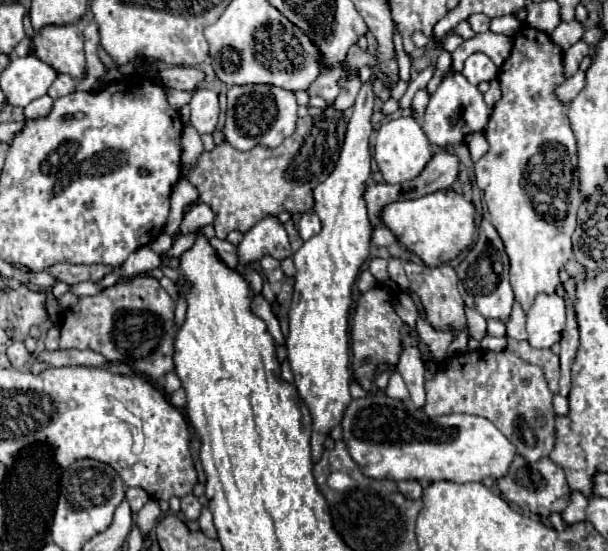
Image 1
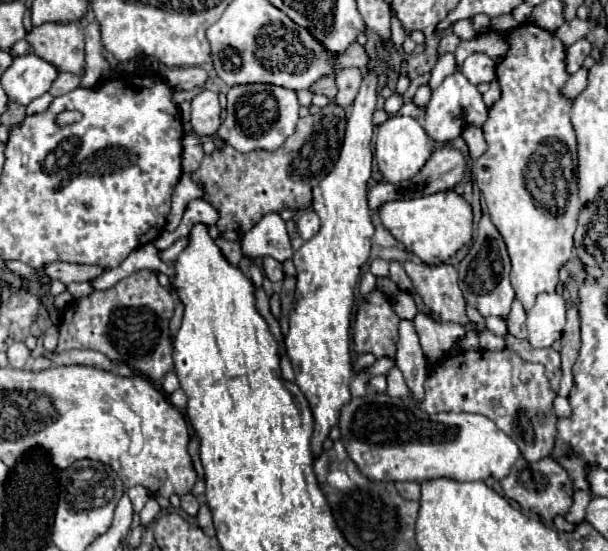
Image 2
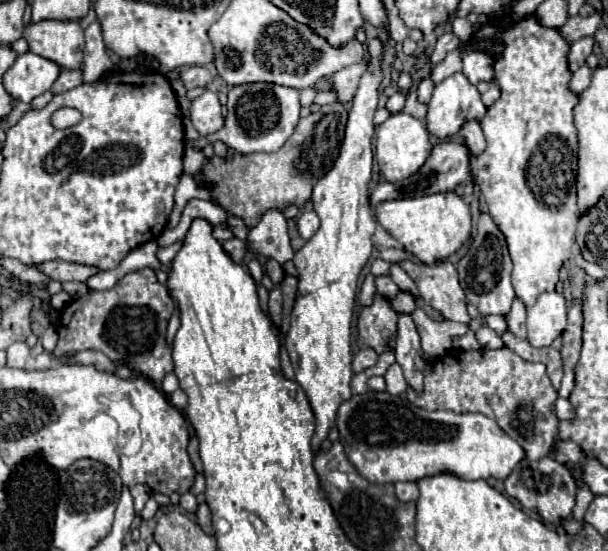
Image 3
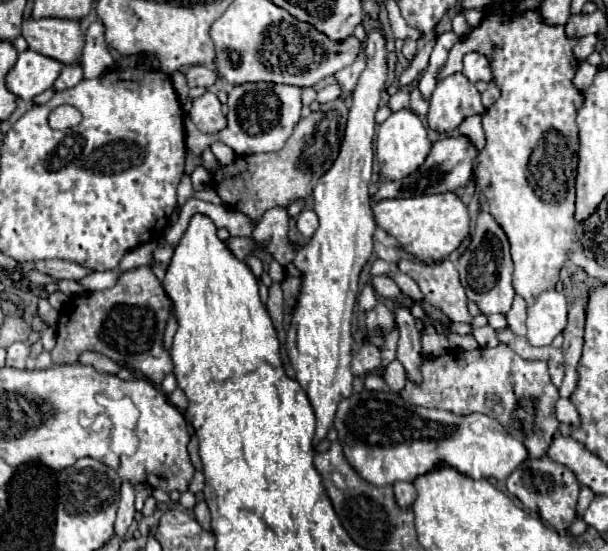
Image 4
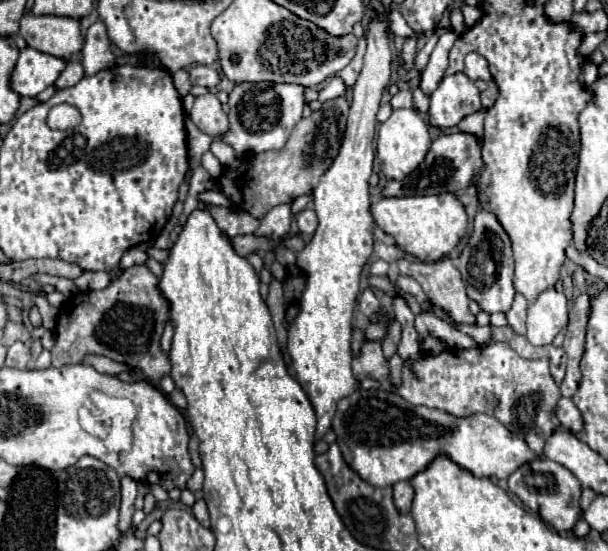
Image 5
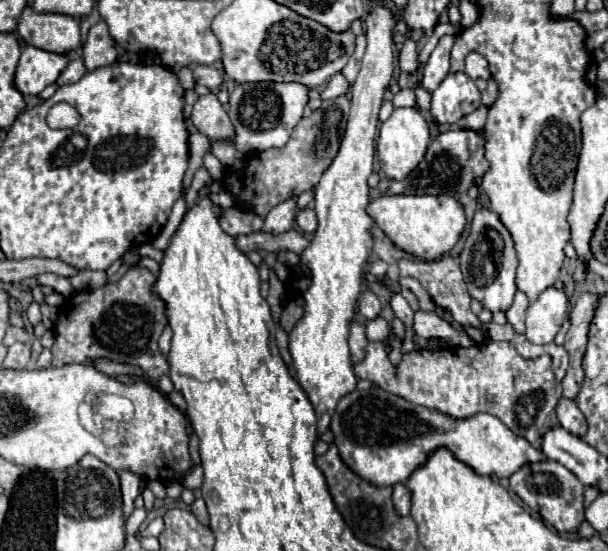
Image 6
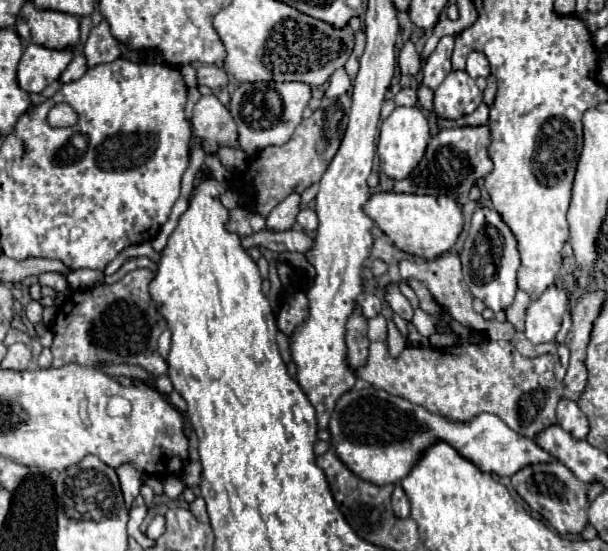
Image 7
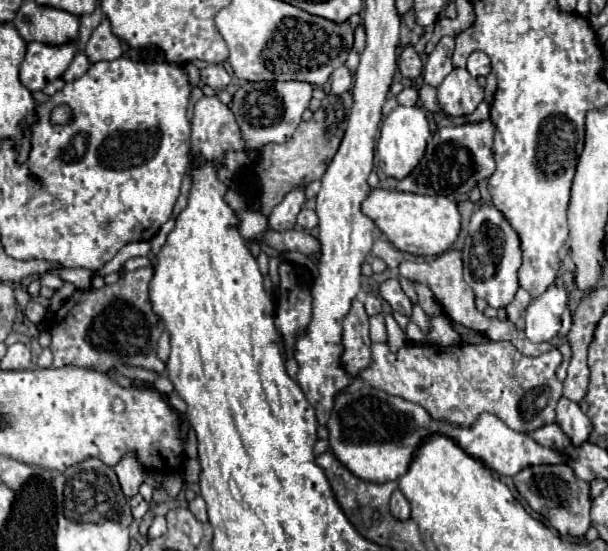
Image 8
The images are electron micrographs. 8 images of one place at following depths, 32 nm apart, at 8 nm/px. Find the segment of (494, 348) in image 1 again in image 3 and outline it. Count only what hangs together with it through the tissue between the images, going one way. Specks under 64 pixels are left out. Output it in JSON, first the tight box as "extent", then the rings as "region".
{"extent":[476,326,504,348],"region":[[[482,326],[476,332],[476,338],[478,338],[478,342],[480,342],[482,348],[500,348],[500,346],[504,346],[502,338],[494,330],[490,330],[488,326]]]}

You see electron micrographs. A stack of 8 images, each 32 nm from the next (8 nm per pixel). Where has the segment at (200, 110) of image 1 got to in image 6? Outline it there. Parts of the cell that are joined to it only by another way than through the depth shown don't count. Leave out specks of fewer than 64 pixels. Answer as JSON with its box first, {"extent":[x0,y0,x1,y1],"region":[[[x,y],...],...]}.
{"extent":[190,94,234,140],"region":[[[206,94],[196,100],[190,120],[198,132],[206,134],[210,140],[228,140],[234,134],[232,122],[214,94]]]}

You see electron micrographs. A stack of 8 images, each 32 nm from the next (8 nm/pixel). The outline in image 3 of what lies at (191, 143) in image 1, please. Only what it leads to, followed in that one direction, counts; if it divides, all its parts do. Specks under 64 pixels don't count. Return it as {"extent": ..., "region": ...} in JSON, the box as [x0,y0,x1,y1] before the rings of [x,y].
{"extent":[184,142,204,176],"region":[[[186,142],[186,150],[184,150],[184,172],[190,174],[190,176],[196,174],[200,170],[202,162],[204,162],[204,154],[198,148],[194,148],[190,142]]]}

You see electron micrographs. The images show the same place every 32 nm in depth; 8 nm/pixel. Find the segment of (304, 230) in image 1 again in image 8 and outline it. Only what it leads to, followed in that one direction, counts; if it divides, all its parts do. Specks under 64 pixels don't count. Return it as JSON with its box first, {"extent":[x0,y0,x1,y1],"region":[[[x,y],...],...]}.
{"extent":[298,208,318,230],"region":[[[302,208],[300,214],[298,214],[298,226],[304,228],[304,230],[312,230],[318,226],[318,216],[314,210],[310,208]]]}

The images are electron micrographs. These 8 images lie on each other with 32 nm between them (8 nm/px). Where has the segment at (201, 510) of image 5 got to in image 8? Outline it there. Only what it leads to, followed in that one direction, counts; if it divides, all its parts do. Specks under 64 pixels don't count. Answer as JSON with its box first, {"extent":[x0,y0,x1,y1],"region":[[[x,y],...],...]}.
{"extent":[188,496,208,522],"region":[[[196,496],[190,504],[188,504],[190,512],[200,520],[200,522],[208,522],[208,516],[206,516],[206,502],[202,496]]]}

